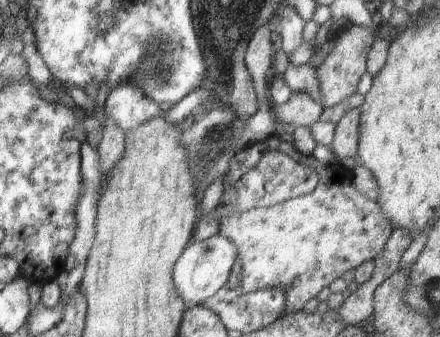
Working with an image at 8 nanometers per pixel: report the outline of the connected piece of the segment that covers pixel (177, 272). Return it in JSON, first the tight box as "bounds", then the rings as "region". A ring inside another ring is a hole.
{"bounds":[173,235,236,307],"region":[[[215,235],[202,241],[190,241],[173,267],[173,280],[178,295],[188,307],[202,305],[225,286],[236,258],[234,244],[225,237]]]}

